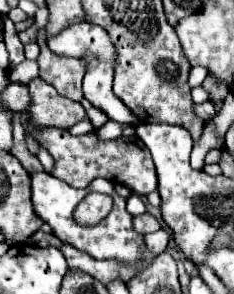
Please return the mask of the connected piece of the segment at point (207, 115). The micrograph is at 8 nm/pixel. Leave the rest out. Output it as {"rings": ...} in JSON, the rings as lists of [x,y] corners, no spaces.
{"rings":[[[206,101],[206,103],[200,103],[200,105],[194,105],[194,113],[204,121],[204,123],[210,123],[212,119],[214,119],[214,115],[216,115],[216,111],[214,111],[214,105],[210,103],[210,101]]]}

